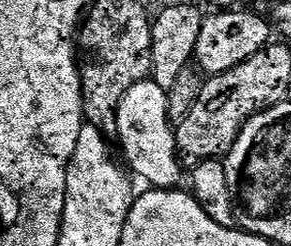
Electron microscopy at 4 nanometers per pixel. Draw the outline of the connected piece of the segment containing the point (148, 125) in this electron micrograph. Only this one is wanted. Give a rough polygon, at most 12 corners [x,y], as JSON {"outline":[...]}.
{"outline":[[151,79],[119,100],[115,137],[134,178],[180,186],[167,90]]}

